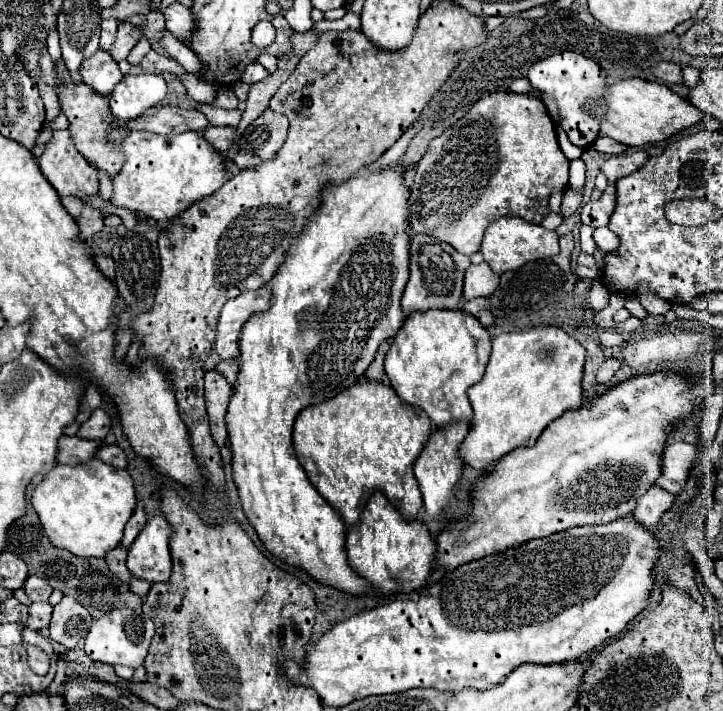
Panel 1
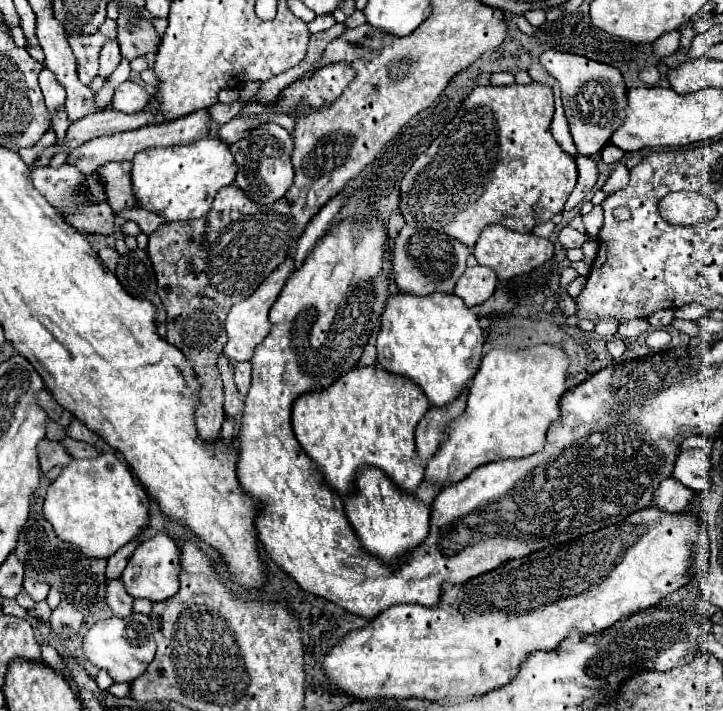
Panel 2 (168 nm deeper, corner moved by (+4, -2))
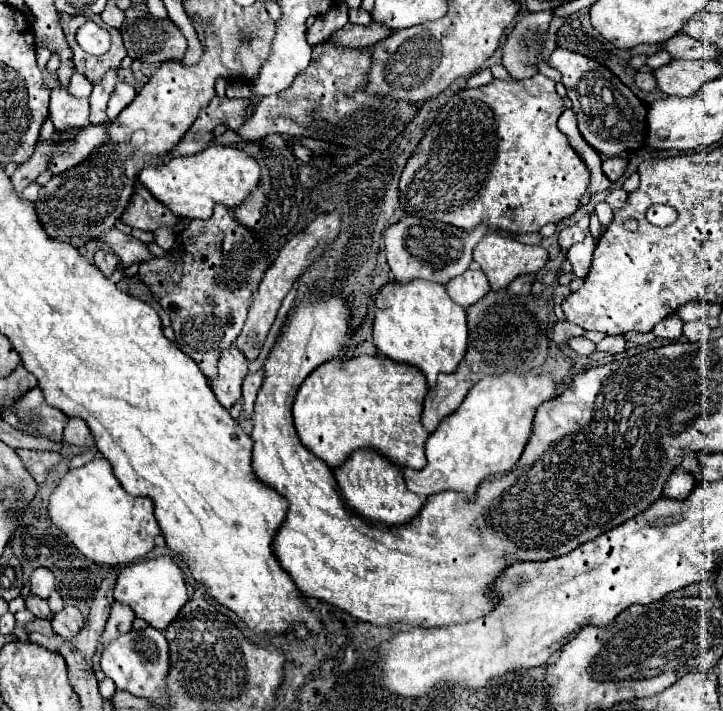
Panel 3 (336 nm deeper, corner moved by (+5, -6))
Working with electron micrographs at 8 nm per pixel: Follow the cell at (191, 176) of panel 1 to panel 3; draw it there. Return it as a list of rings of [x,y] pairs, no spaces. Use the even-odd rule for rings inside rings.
[[[209,145],[207,149],[189,155],[189,157],[173,157],[163,163],[161,169],[145,167],[139,173],[139,181],[167,205],[175,215],[183,219],[209,219],[213,215],[213,207],[223,203],[227,209],[237,209],[255,189],[261,177],[261,167],[257,161],[237,147],[225,145]]]

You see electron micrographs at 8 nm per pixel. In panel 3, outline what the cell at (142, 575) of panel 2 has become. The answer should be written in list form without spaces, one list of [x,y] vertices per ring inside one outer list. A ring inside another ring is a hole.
[[[171,557],[139,561],[139,563],[133,563],[125,569],[121,569],[113,595],[115,595],[115,601],[129,605],[133,609],[135,617],[143,619],[145,623],[149,623],[151,627],[155,627],[159,631],[169,627],[169,623],[173,623],[173,619],[177,619],[181,607],[189,601],[183,573]]]

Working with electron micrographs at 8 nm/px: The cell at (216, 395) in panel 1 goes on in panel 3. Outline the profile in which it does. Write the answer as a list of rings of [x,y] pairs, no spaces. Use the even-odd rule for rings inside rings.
[[[235,345],[221,353],[219,375],[217,381],[211,383],[211,389],[225,409],[229,409],[241,399],[241,383],[247,375],[247,365],[249,361],[245,359],[245,355],[241,355],[241,351]]]

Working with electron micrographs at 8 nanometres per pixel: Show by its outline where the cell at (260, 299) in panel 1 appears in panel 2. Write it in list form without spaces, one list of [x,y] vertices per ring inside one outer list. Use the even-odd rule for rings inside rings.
[[[288,257],[248,299],[244,299],[242,303],[236,303],[236,305],[230,309],[230,313],[228,313],[228,317],[226,317],[226,323],[224,323],[226,333],[228,333],[228,343],[224,345],[222,355],[226,355],[228,359],[234,359],[234,361],[237,362],[248,361],[248,359],[252,357],[254,347],[256,347],[256,345],[268,335],[268,331],[270,331],[268,311],[270,311],[274,299],[278,297],[278,293],[282,291],[284,283],[286,283],[286,277],[292,273],[292,269],[294,269],[294,263],[292,263],[292,259]]]

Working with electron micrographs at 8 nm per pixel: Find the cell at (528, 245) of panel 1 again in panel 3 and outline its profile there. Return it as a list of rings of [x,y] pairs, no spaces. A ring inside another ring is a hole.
[[[493,231],[493,233],[485,235],[477,243],[473,257],[481,265],[483,273],[487,275],[487,281],[489,281],[491,289],[503,289],[503,287],[507,287],[519,275],[539,273],[545,267],[545,263],[547,263],[547,251],[543,247],[539,247],[539,245],[533,245],[533,247],[531,245],[523,245],[523,243],[511,239],[503,231]]]

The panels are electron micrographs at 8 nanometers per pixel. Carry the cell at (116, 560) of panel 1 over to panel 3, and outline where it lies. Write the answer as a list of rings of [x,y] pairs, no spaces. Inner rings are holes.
[[[113,603],[111,607],[111,617],[107,621],[105,633],[101,635],[101,647],[105,647],[105,643],[109,643],[109,639],[117,639],[117,635],[125,635],[131,631],[133,625],[133,611],[121,603]]]

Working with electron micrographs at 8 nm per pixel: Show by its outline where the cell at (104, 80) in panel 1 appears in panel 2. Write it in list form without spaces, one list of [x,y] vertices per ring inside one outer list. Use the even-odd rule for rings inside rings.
[[[106,19],[94,35],[70,37],[70,47],[76,55],[78,77],[84,85],[90,85],[90,81],[98,75],[98,53],[100,53],[102,43],[108,39],[110,33],[116,33],[116,21]]]

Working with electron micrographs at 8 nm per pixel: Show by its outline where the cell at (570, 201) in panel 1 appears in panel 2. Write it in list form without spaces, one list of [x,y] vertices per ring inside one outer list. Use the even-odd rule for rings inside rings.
[[[578,155],[576,157],[576,165],[578,165],[578,181],[576,181],[576,187],[570,193],[566,205],[564,205],[564,211],[572,211],[576,205],[580,205],[584,195],[592,189],[592,185],[598,179],[598,169],[596,169],[596,163],[594,163],[592,157]]]

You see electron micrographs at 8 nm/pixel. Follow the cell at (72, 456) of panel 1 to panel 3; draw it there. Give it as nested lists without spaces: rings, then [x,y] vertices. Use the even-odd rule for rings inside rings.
[[[17,449],[17,455],[25,463],[25,469],[29,475],[37,481],[43,483],[49,469],[61,461],[61,455],[57,451],[29,451],[29,449]]]

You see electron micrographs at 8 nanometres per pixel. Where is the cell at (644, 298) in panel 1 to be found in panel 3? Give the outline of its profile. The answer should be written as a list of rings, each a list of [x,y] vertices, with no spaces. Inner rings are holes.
[[[673,313],[665,317],[661,323],[657,323],[657,327],[653,327],[653,333],[665,339],[679,339],[683,333],[683,321]]]

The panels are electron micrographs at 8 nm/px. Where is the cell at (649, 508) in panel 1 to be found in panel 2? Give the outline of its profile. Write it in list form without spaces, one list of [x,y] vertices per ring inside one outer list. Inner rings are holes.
[[[666,479],[660,483],[658,491],[654,493],[652,507],[658,507],[666,513],[680,513],[694,497],[694,491],[680,485],[676,479]]]

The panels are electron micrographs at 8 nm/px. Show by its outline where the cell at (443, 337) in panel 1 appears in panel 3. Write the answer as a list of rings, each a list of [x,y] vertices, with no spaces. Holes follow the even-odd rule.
[[[415,279],[413,283],[391,281],[385,283],[385,287],[381,287],[373,303],[379,309],[373,315],[373,341],[379,353],[383,353],[393,361],[419,367],[425,373],[429,387],[435,385],[439,373],[453,373],[457,369],[457,365],[461,363],[467,351],[467,317],[465,317],[465,309],[451,301],[451,297],[445,291],[445,285],[429,283],[423,279]]]

